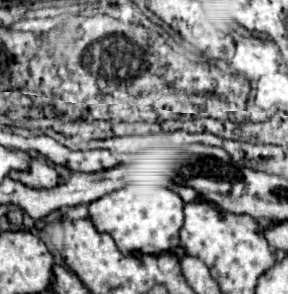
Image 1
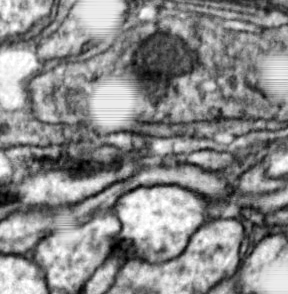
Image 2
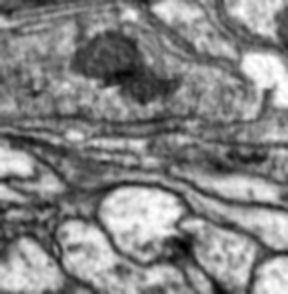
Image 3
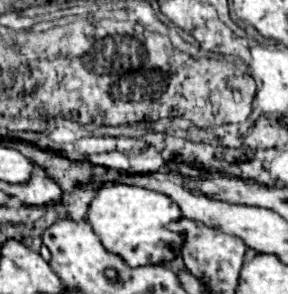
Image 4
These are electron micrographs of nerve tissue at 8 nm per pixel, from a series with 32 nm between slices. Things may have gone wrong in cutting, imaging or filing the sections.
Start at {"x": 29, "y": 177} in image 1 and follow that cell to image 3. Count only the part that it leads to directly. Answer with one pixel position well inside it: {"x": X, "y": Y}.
{"x": 48, "y": 186}

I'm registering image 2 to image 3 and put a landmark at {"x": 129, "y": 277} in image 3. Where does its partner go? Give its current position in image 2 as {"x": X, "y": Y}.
{"x": 169, "y": 278}

